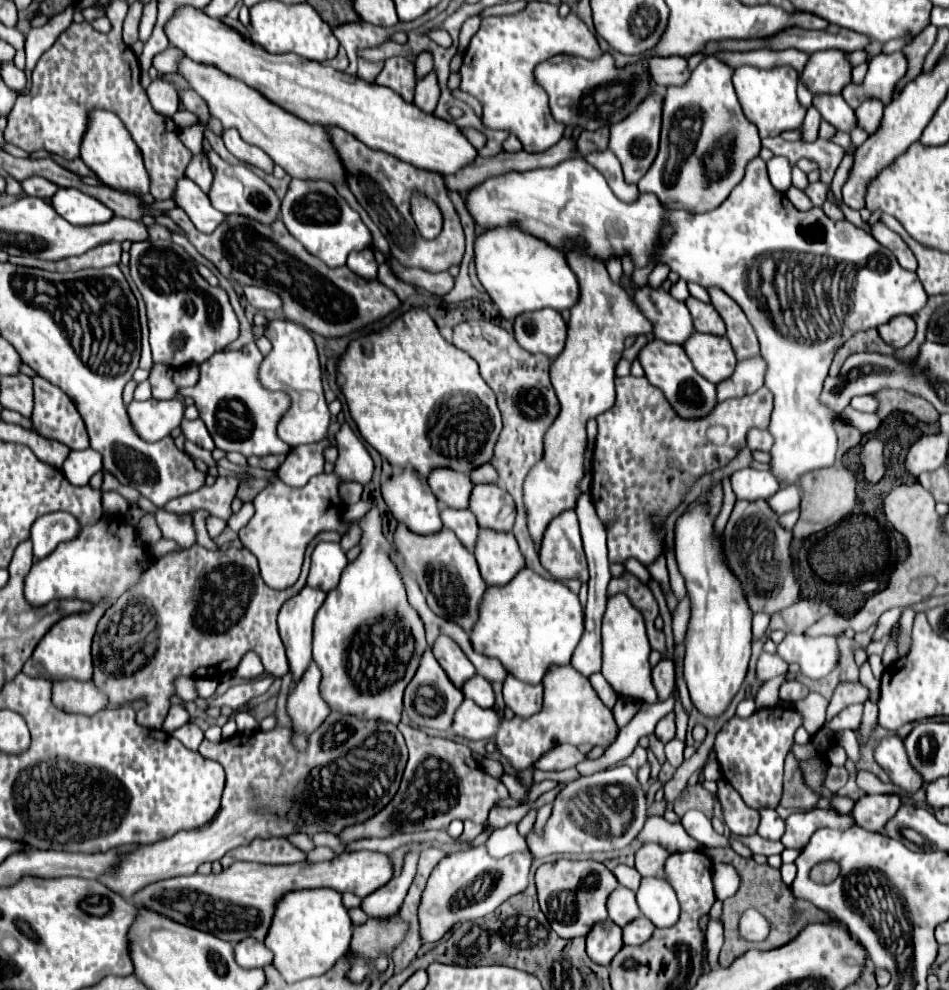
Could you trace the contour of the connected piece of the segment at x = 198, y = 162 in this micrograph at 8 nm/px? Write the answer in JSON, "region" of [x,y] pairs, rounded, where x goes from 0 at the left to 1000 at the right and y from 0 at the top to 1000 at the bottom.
{"region":[[[218,140],[214,141],[214,153],[212,156],[203,156],[197,172],[195,172],[195,178],[201,180],[214,194],[220,194],[222,190],[222,184],[224,184],[224,174],[222,174],[222,168],[220,168],[220,162],[218,161],[218,154],[222,152],[222,147]]]}

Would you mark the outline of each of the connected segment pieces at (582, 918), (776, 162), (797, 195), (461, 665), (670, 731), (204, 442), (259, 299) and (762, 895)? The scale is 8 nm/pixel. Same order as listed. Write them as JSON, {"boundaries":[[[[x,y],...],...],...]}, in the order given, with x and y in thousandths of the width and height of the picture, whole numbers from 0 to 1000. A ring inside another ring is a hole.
{"boundaries":[[[[585,869],[570,873],[564,881],[566,907],[572,923],[579,927],[581,937],[591,947],[619,945],[625,933],[640,927],[640,905],[650,897],[650,887],[642,877],[629,869]]],[[[815,158],[810,162],[810,182],[821,194],[827,194],[834,188],[834,166],[829,160]]],[[[834,188],[834,190],[827,194],[827,198],[834,202],[834,206],[836,206],[840,212],[852,212],[852,210],[855,210],[855,202],[850,202],[850,198],[848,198],[842,190],[838,190],[838,188]]],[[[465,642],[458,646],[456,663],[460,665],[460,669],[482,695],[486,695],[490,687],[501,683],[498,671],[494,669],[494,665],[490,665],[490,659],[473,642]]],[[[705,719],[703,723],[699,723],[699,725],[692,729],[690,743],[692,743],[697,749],[705,749],[705,747],[711,743],[711,719]]],[[[193,424],[191,434],[201,446],[210,448],[212,453],[216,453],[216,455],[224,455],[227,453],[227,448],[224,448],[224,444],[222,444],[222,440],[220,440],[220,436],[218,436],[218,432],[216,432],[216,428],[212,424],[203,424],[203,426],[201,424]]],[[[258,289],[258,301],[271,313],[279,313],[279,315],[296,313],[296,301],[292,301],[292,297],[288,297],[286,293],[273,289]]],[[[783,867],[779,869],[779,881],[781,881],[781,895],[777,899],[774,905],[766,907],[762,911],[762,923],[760,923],[760,931],[764,935],[764,954],[762,954],[762,960],[760,960],[760,966],[758,966],[758,974],[760,976],[768,976],[774,968],[779,968],[783,962],[787,962],[789,958],[800,958],[800,960],[815,960],[815,958],[821,958],[825,954],[829,954],[831,949],[836,949],[852,931],[871,931],[871,921],[859,917],[855,911],[848,911],[848,909],[840,909],[836,907],[836,901],[834,897],[823,889],[823,883],[821,879],[812,877],[810,873],[806,875],[800,875],[796,873],[796,869],[787,869],[787,873],[783,871]],[[789,917],[796,917],[798,921],[802,921],[810,935],[812,935],[812,941],[810,941],[810,947],[806,952],[785,952],[781,945],[779,945],[779,927],[785,919]],[[855,923],[855,929],[836,929],[836,927],[852,927]]]]}

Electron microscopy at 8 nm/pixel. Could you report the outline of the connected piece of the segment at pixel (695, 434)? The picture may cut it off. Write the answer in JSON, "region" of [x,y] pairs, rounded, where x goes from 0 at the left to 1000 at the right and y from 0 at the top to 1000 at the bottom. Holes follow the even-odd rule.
{"region":[[[680,380],[648,382],[648,396],[650,396],[650,404],[646,412],[629,420],[631,434],[625,457],[627,485],[623,487],[623,503],[627,507],[631,523],[642,527],[642,535],[640,535],[642,568],[656,570],[661,564],[671,564],[675,570],[682,572],[697,560],[701,545],[701,533],[697,531],[697,535],[690,535],[684,527],[684,521],[694,519],[697,525],[701,525],[703,519],[715,511],[715,507],[724,499],[724,493],[730,489],[734,481],[747,477],[749,469],[768,467],[777,459],[777,453],[785,451],[785,440],[789,432],[796,430],[806,434],[810,430],[810,420],[815,414],[815,398],[808,392],[800,392],[789,400],[772,402],[756,408],[751,418],[747,418],[747,422],[734,422],[734,426],[722,426],[722,422],[713,422],[713,418],[709,418],[709,412],[705,410],[705,406],[701,406],[701,398],[697,398],[697,394],[684,388]],[[753,430],[760,430],[766,436],[760,448],[753,448],[745,438]]]}

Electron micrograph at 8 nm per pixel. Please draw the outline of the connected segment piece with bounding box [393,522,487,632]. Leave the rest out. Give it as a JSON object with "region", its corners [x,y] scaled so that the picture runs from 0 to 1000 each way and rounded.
{"region":[[[420,527],[414,537],[414,547],[418,558],[425,562],[427,572],[435,578],[444,598],[448,600],[452,614],[494,638],[503,628],[505,608],[513,594],[505,580],[498,558],[490,556],[490,552],[486,552],[484,543],[473,533],[465,533],[460,539],[435,539]]]}

